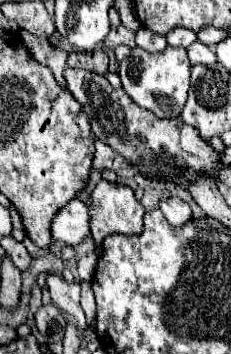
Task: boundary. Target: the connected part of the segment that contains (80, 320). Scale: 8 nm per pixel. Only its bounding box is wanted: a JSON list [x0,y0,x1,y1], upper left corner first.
[47,275,95,331]

